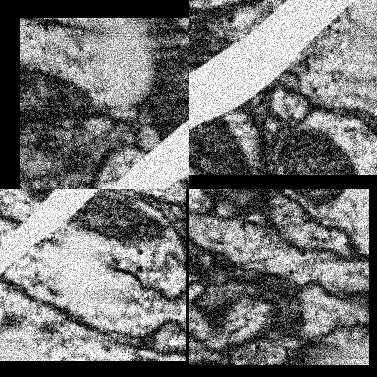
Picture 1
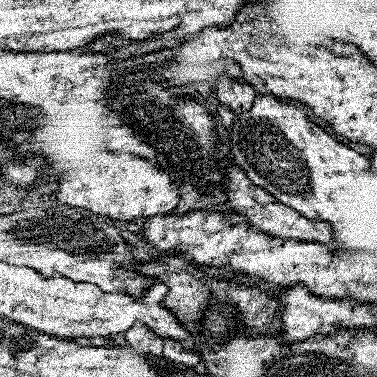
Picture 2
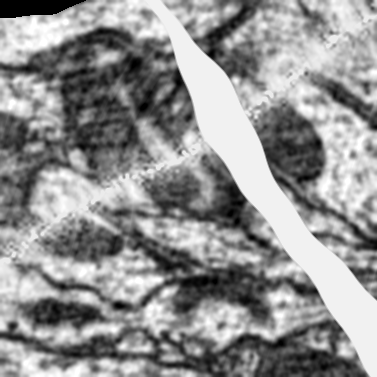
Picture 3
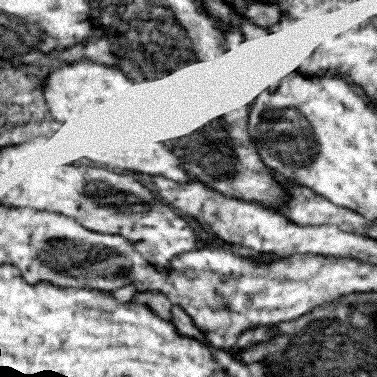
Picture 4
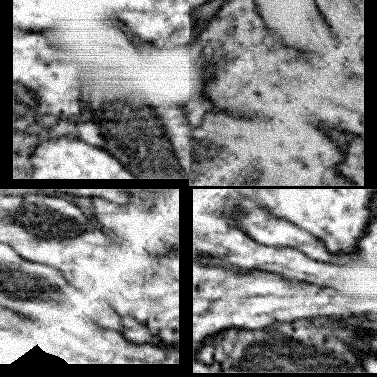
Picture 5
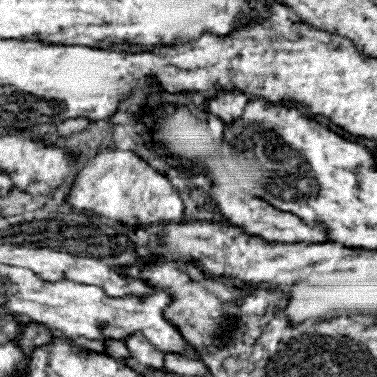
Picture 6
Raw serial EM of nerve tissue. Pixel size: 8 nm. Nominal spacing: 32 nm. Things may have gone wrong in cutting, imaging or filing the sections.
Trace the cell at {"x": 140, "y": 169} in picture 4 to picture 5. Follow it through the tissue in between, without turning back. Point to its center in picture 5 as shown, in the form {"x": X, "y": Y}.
{"x": 70, "y": 166}

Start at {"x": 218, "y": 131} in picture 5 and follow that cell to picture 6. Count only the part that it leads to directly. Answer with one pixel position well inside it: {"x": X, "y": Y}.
{"x": 329, "y": 180}

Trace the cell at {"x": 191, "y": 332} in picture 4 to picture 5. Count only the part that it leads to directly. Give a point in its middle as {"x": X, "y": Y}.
{"x": 135, "y": 332}

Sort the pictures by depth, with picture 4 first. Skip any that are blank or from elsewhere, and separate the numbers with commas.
4, 5, 3, 1, 2, 6

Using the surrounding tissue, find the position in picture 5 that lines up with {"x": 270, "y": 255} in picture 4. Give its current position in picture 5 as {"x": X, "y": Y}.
{"x": 235, "y": 265}

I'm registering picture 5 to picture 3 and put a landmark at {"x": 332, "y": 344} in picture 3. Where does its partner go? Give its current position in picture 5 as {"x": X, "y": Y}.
{"x": 323, "y": 335}

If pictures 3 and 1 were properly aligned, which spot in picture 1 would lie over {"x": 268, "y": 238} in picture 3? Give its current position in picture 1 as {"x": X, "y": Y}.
{"x": 297, "y": 238}

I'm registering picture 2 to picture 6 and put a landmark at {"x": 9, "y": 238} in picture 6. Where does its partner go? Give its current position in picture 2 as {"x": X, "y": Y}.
{"x": 11, "y": 236}

